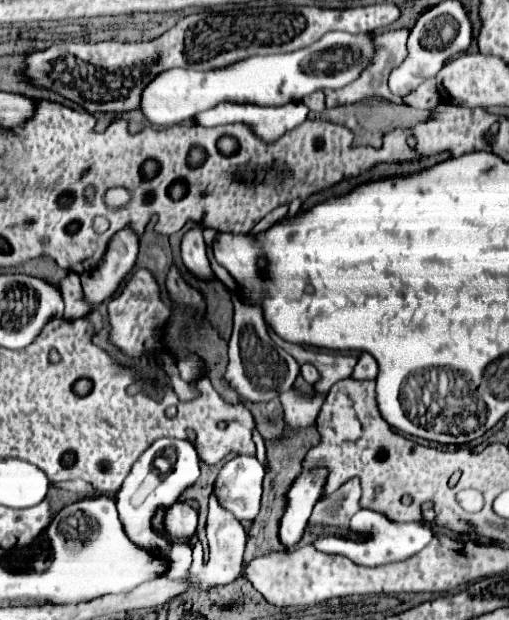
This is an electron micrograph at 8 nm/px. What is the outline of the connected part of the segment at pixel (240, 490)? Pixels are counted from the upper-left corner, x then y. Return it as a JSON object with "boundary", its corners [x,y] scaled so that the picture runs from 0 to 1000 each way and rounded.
{"boundary":[[[462,735],[426,771],[426,803],[473,842],[497,842],[509,829],[521,758],[501,735]]]}

